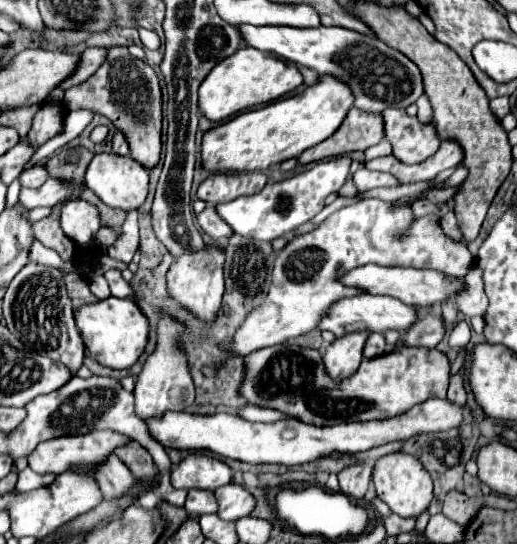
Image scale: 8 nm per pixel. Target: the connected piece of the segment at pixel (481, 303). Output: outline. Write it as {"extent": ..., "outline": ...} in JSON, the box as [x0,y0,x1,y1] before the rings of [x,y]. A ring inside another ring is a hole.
{"extent":[456,266,488,318],"outline":[[[474,266],[464,276],[464,290],[458,292],[458,296],[456,296],[458,310],[464,316],[470,316],[472,318],[472,316],[482,316],[486,312],[488,298],[484,294],[484,288],[478,286],[478,284],[484,284],[484,280],[482,280],[482,268]]]}

